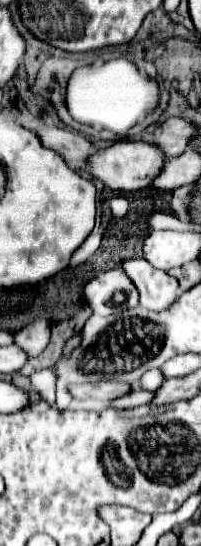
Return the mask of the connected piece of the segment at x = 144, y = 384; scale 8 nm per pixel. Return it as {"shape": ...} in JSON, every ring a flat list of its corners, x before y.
{"shape":[[152,368,152,370,148,370,144,376,142,376,142,380,138,380,138,388,142,388,142,390,156,390,156,388,160,388,160,384,164,382,164,374,162,374,162,370,158,370,158,368]]}

